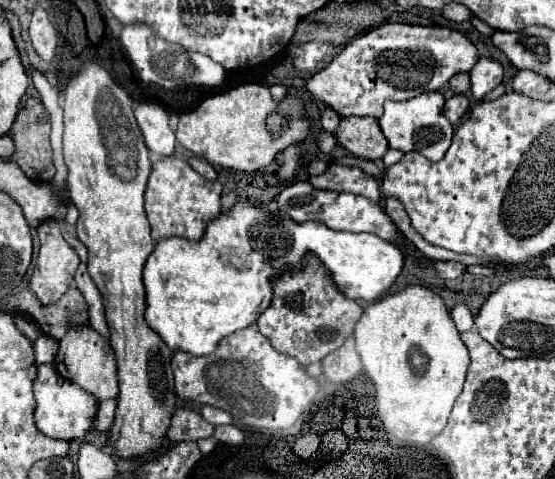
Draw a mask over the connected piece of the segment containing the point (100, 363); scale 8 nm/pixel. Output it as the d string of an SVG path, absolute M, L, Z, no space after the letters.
M90 325L70 327L68 333L62 337L60 347L62 349L58 349L54 365L64 379L68 379L68 381L76 383L78 387L82 387L84 391L92 393L98 401L114 399L118 395L114 351L108 343L104 343L104 339L100 339L100 335L96 331L92 331Z

